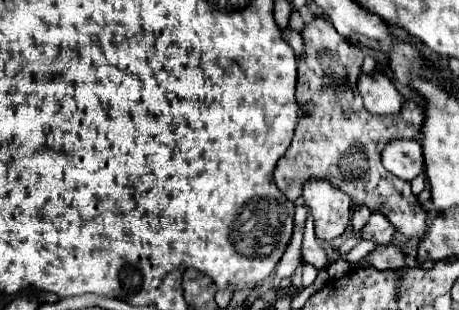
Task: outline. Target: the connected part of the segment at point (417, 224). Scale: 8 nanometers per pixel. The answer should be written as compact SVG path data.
M315 16L311 22L305 24L305 28L301 30L301 36L305 40L305 50L297 56L297 92L295 92L297 104L301 110L301 118L295 128L295 138L291 142L287 154L277 162L275 184L287 196L287 200L295 202L301 196L301 184L309 176L319 174L321 178L327 178L333 186L337 186L339 190L349 194L353 202L365 204L371 212L381 212L403 236L423 238L423 234L427 232L427 214L423 212L417 198L413 196L411 184L395 178L391 172L387 172L381 166L381 152L387 142L391 142L395 138L413 138L413 140L421 138L421 122L423 122L425 112L423 112L417 96L407 92L403 110L397 116L391 116L391 118L373 116L371 112L365 110L361 96L357 92L357 86L355 86L357 78L361 74L361 64L363 64L365 54L355 44L351 44L347 38L343 38L331 26L331 22L327 18Z

